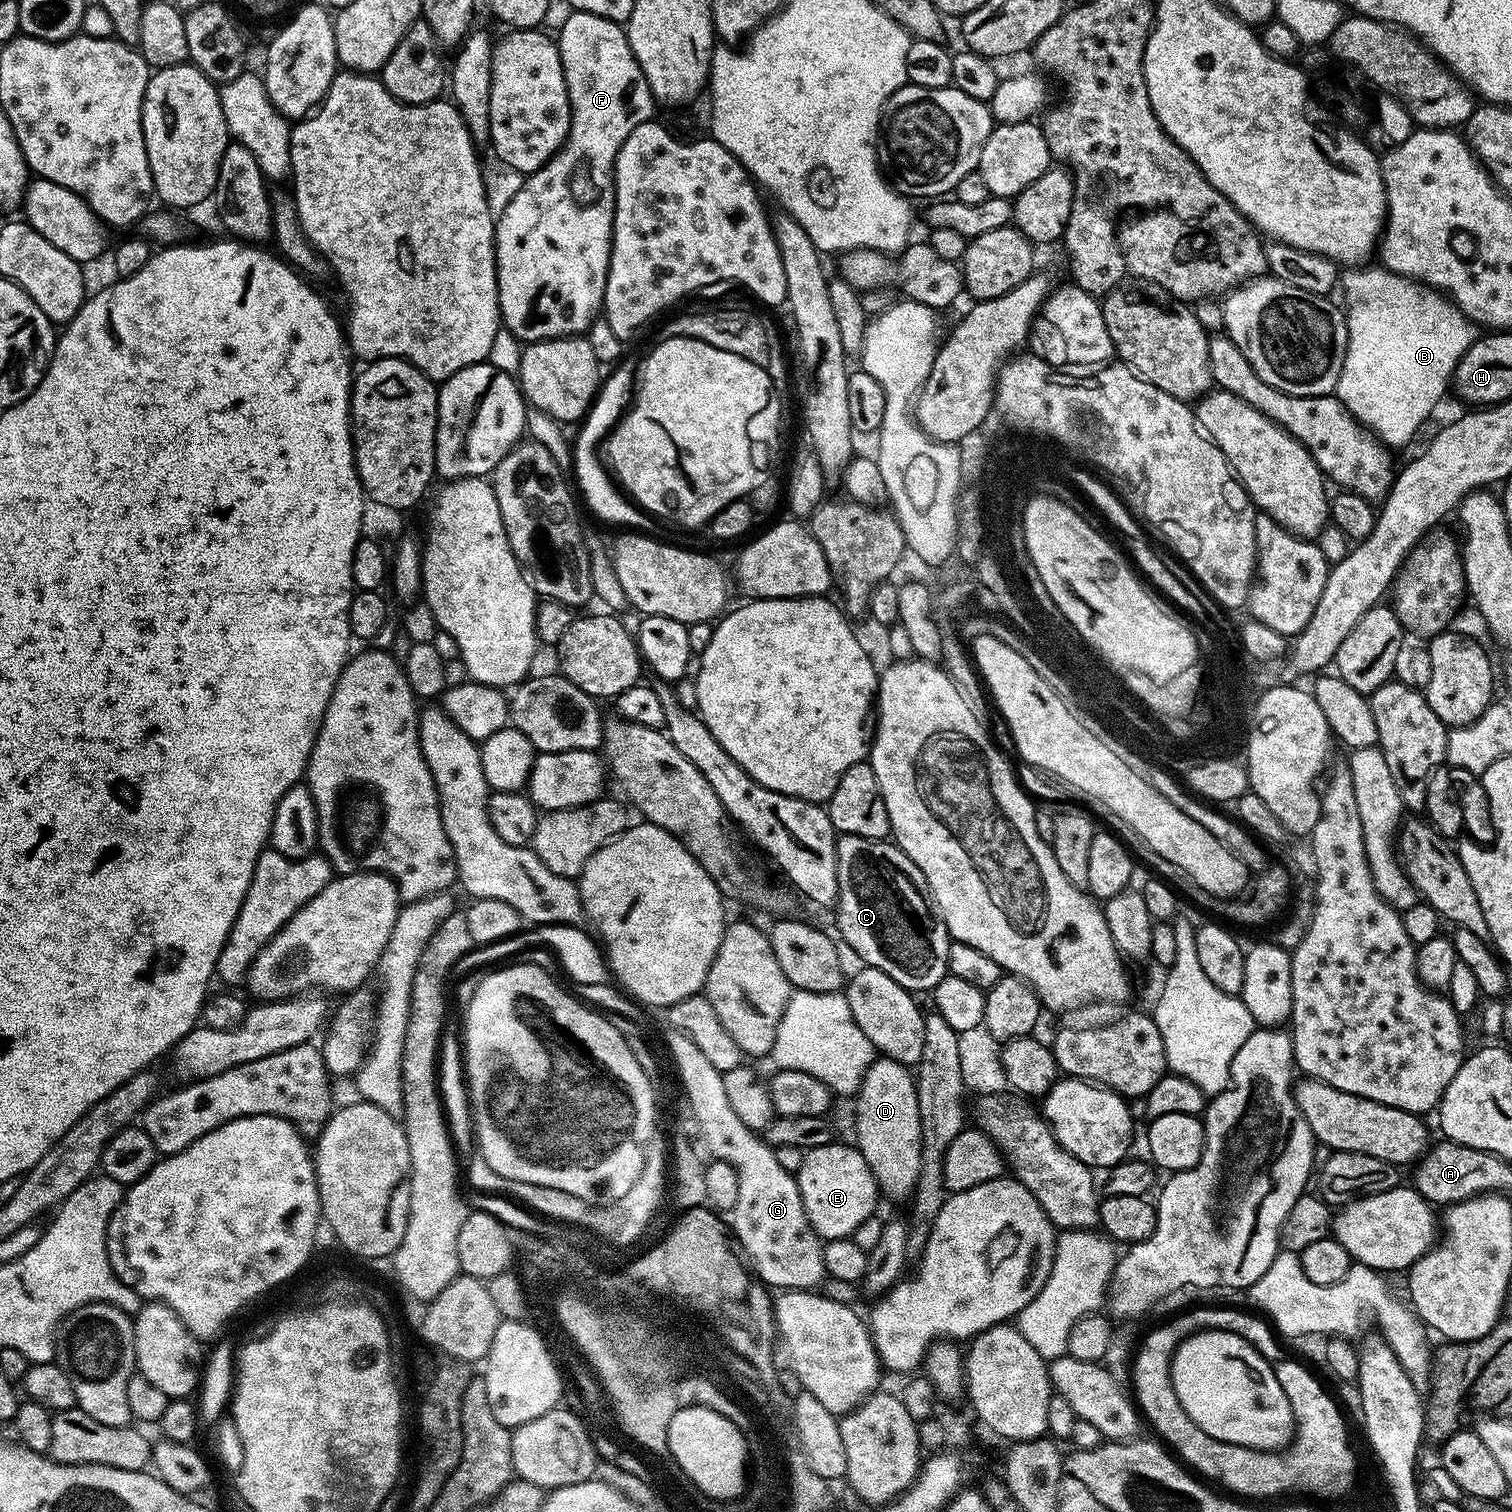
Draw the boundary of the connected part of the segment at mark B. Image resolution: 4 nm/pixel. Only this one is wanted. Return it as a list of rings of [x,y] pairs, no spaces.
[[[1376,266],[1373,272],[1368,270],[1348,270],[1342,276],[1342,288],[1344,284],[1344,296],[1348,299],[1349,308],[1346,308],[1346,319],[1348,322],[1348,345],[1346,346],[1346,358],[1342,362],[1342,374],[1336,383],[1334,393],[1337,400],[1342,401],[1348,413],[1357,422],[1368,429],[1373,436],[1377,437],[1381,444],[1389,449],[1397,450],[1403,444],[1408,444],[1412,440],[1412,435],[1423,426],[1428,420],[1428,415],[1436,408],[1436,403],[1444,396],[1444,391],[1449,391],[1450,381],[1453,379],[1458,362],[1466,354],[1466,350],[1478,338],[1477,325],[1473,324],[1451,300],[1442,292],[1437,292],[1435,288],[1430,288],[1426,284],[1421,284],[1418,280],[1411,280],[1405,276],[1399,276],[1389,272],[1383,266]]]

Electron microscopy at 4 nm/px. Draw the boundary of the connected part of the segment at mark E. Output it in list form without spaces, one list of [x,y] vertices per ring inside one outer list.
[[[833,1142],[807,1149],[795,1177],[806,1218],[821,1241],[849,1239],[852,1232],[877,1211],[876,1179],[866,1158],[862,1158],[859,1148],[851,1143]]]

